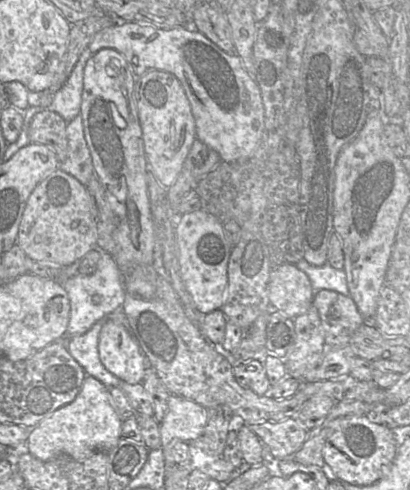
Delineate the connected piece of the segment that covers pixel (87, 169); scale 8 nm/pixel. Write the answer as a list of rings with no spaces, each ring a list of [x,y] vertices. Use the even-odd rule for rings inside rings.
[[[80,115],[67,123],[66,136],[68,140],[67,158],[59,163],[58,169],[70,174],[82,185],[87,186],[94,169]]]

